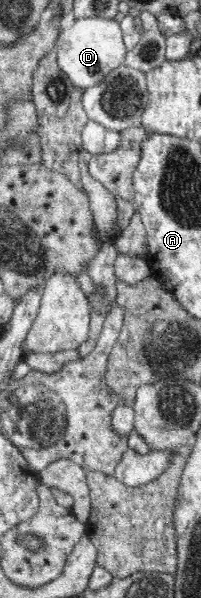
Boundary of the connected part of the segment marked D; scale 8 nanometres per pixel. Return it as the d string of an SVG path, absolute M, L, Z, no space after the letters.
M101 17L73 18L66 21L56 42L55 53L61 70L68 76L74 87L81 88L83 91L91 86L97 86L107 74L118 71L124 66L126 57L130 55L124 43L120 24L116 22L115 18Z

